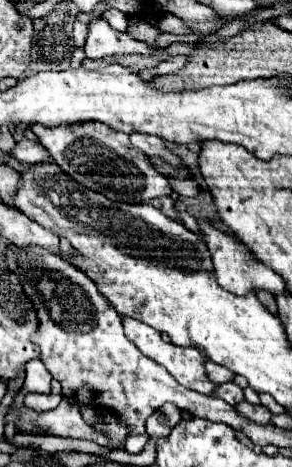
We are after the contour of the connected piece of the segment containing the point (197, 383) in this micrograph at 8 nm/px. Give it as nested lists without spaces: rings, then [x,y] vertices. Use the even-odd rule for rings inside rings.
[[[123,317],[123,327],[125,327],[125,335],[129,341],[133,341],[133,345],[149,359],[153,359],[155,363],[163,365],[183,387],[189,387],[197,393],[205,393],[205,395],[213,395],[217,385],[207,377],[205,371],[205,361],[207,357],[199,351],[199,349],[191,349],[191,347],[175,347],[173,343],[165,343],[161,339],[161,333],[149,325],[145,325],[143,321],[131,319],[131,317]]]

